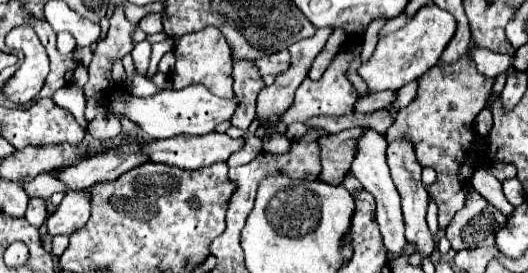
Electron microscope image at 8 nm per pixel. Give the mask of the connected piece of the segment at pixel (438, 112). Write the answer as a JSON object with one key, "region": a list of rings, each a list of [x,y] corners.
{"region":[[[464,54],[452,64],[436,64],[432,70],[428,70],[428,74],[418,78],[418,82],[418,98],[414,98],[412,106],[408,106],[408,110],[396,118],[386,132],[386,138],[396,138],[396,134],[412,138],[420,166],[430,166],[436,170],[436,182],[428,188],[428,194],[438,204],[440,228],[446,228],[452,214],[464,206],[464,198],[470,190],[470,182],[460,182],[456,172],[462,162],[468,160],[472,164],[472,158],[478,158],[478,152],[472,152],[472,129],[475,130],[474,120],[492,94],[494,78],[480,74],[472,58]]]}

